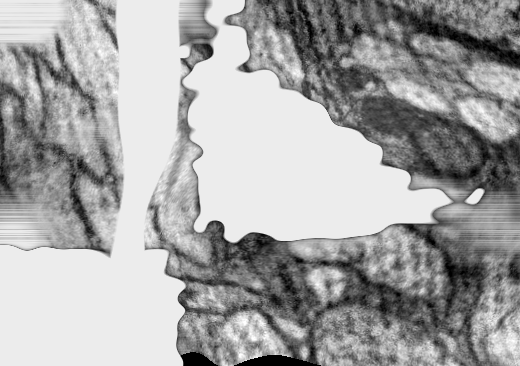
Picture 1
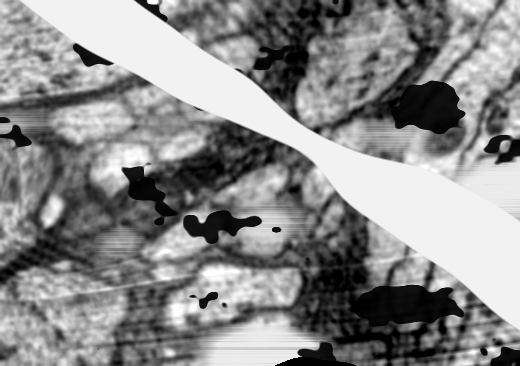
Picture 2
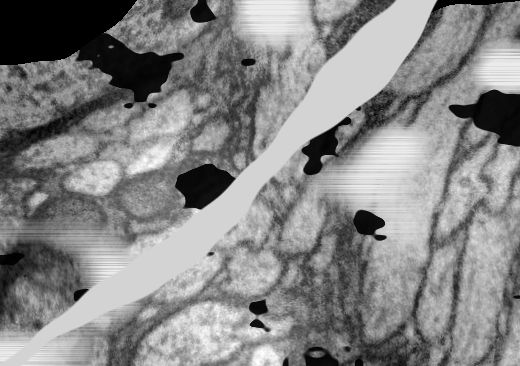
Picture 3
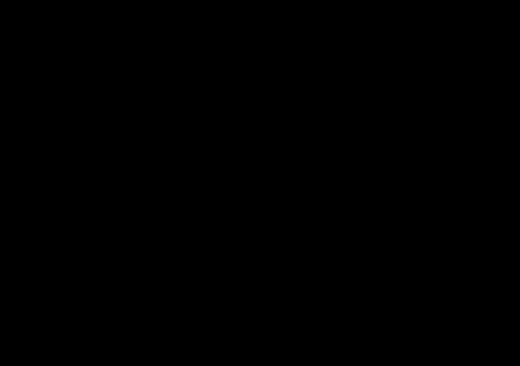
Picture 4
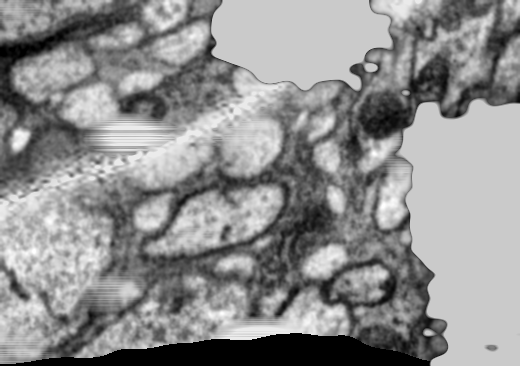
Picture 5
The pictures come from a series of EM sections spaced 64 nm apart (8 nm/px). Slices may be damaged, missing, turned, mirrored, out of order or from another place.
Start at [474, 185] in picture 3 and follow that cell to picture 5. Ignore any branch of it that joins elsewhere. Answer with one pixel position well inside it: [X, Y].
[460, 59]

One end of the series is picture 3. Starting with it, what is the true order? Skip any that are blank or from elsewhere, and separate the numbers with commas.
3, 1, 2, 5

